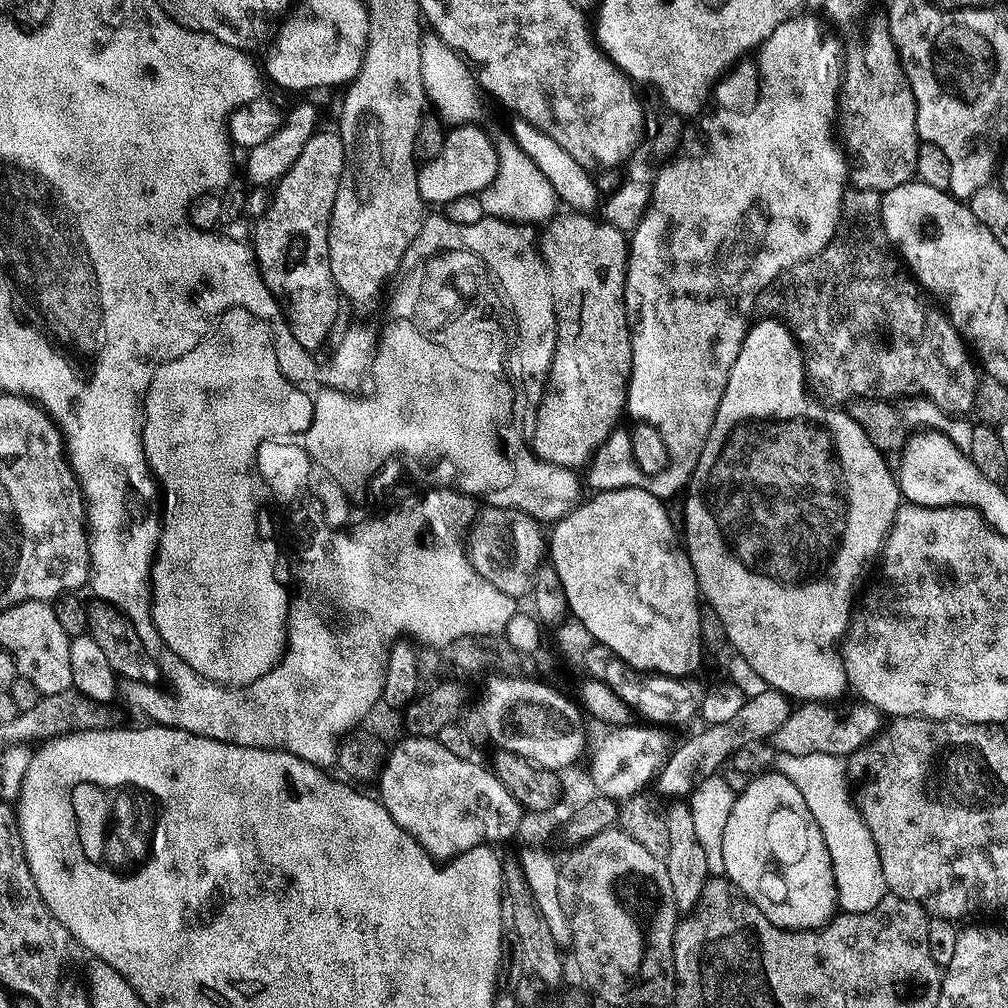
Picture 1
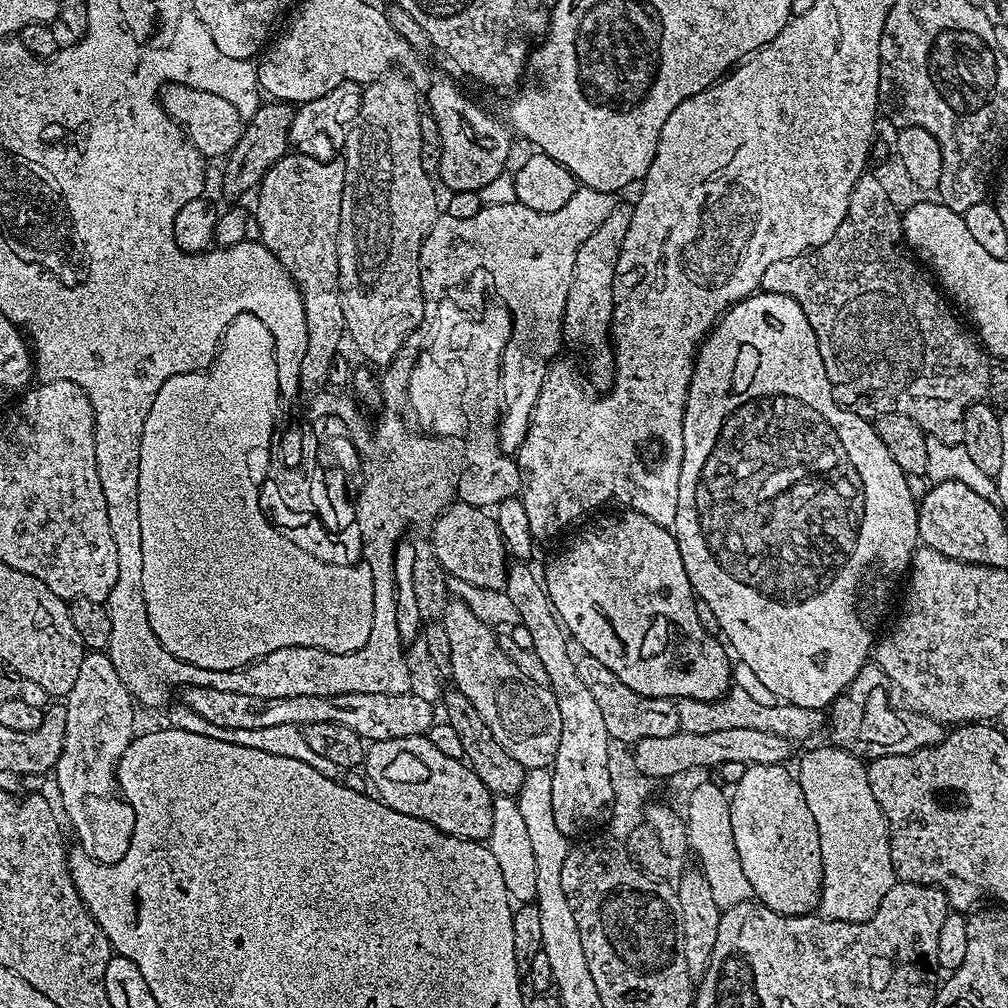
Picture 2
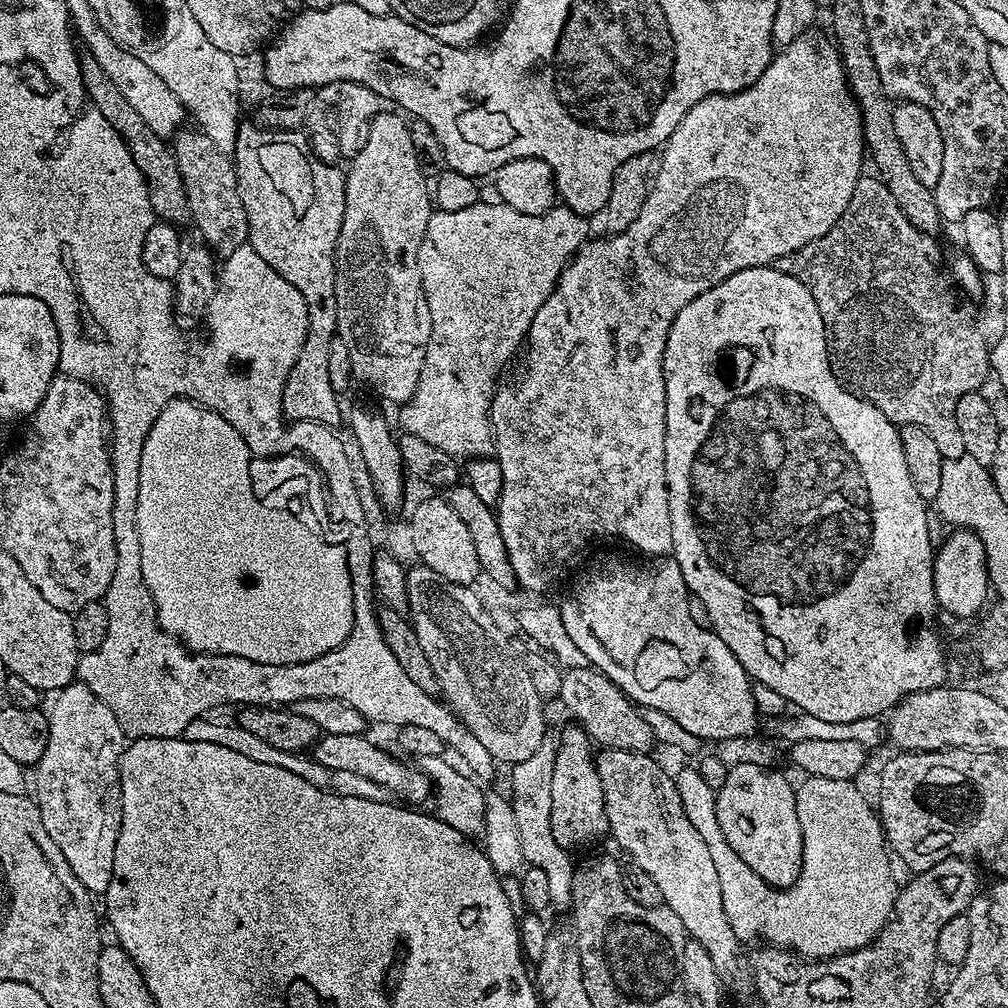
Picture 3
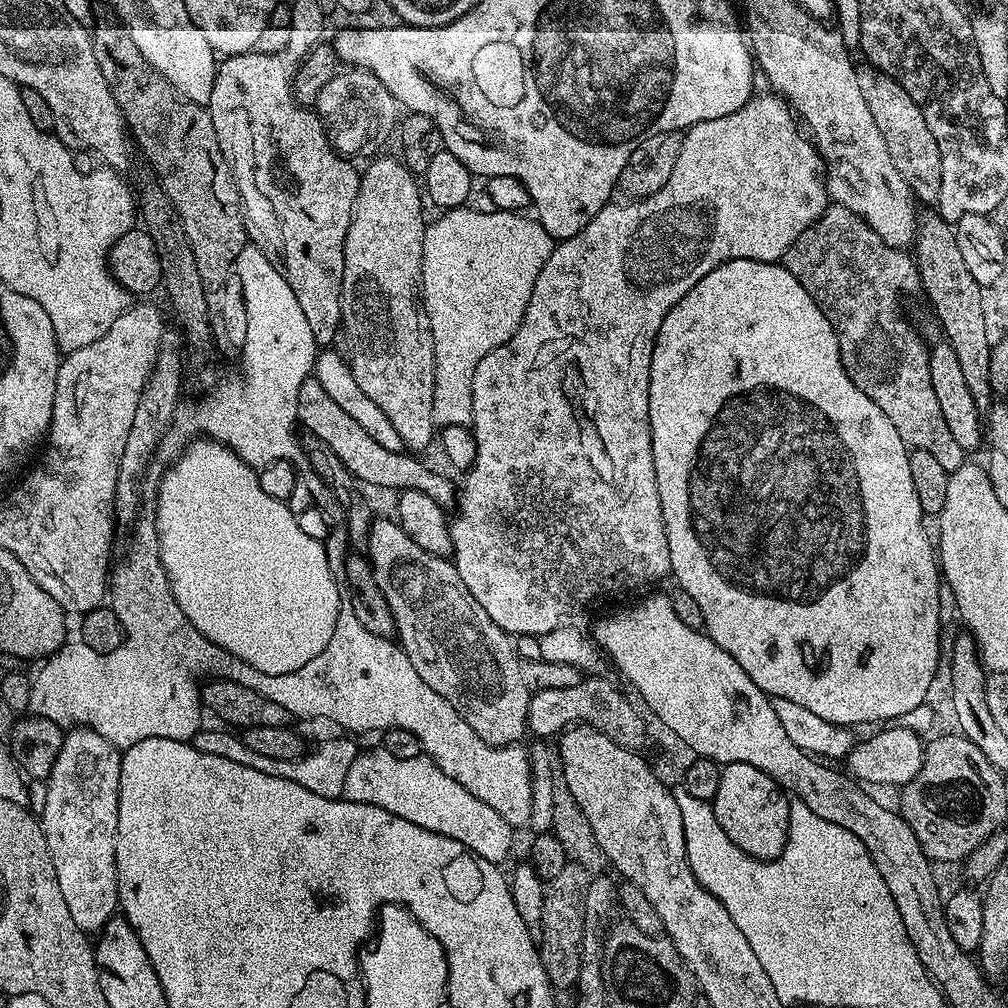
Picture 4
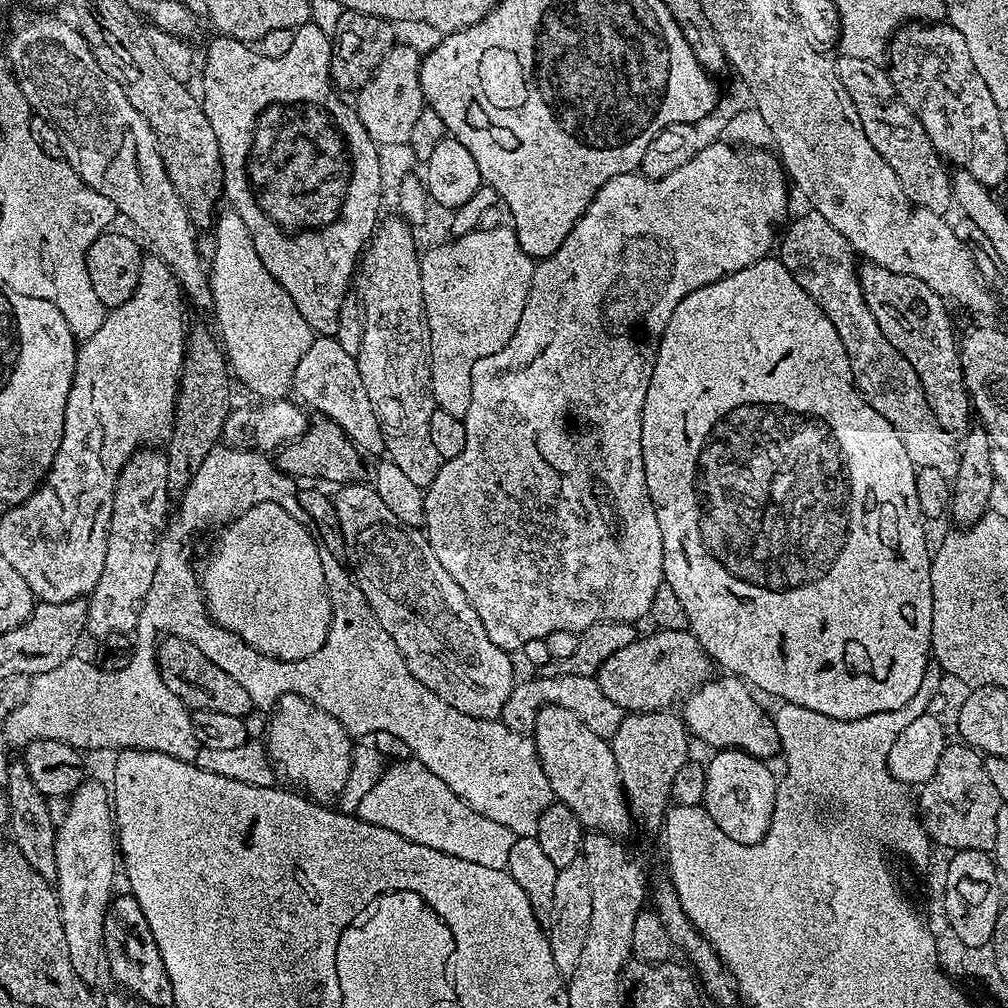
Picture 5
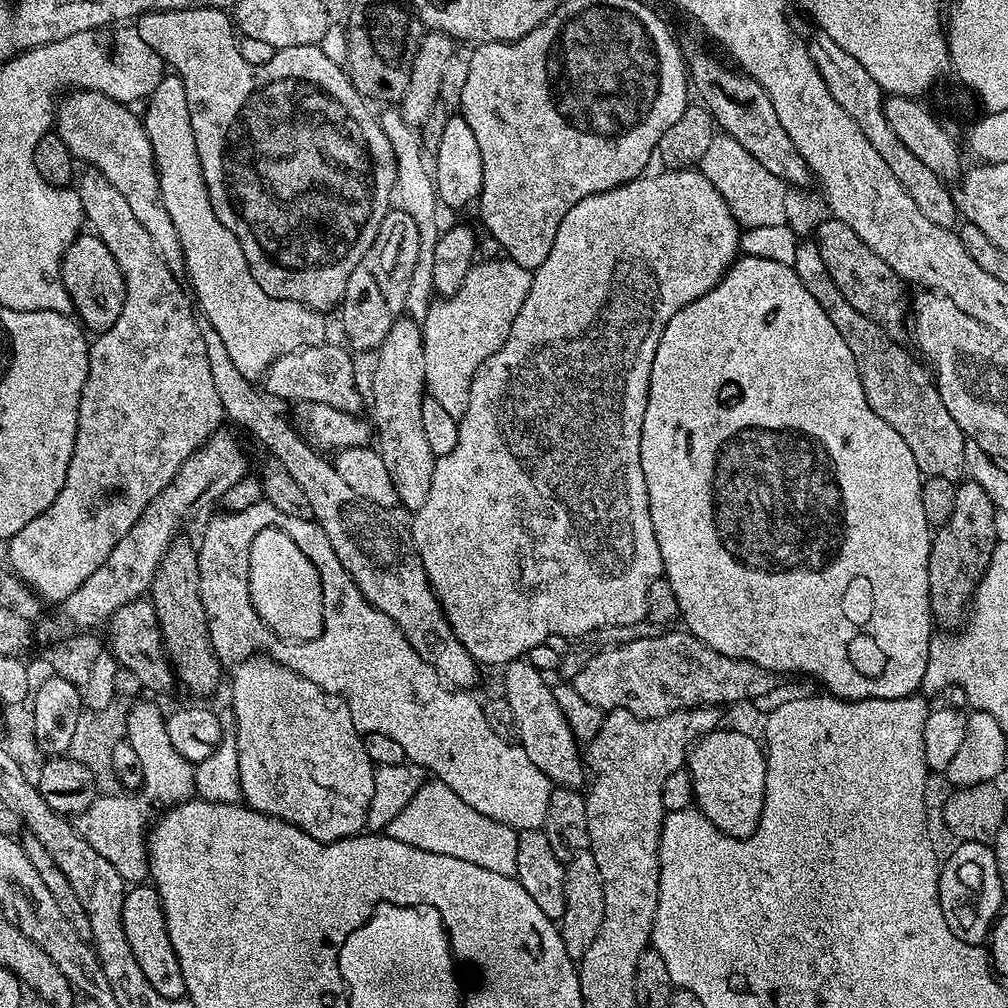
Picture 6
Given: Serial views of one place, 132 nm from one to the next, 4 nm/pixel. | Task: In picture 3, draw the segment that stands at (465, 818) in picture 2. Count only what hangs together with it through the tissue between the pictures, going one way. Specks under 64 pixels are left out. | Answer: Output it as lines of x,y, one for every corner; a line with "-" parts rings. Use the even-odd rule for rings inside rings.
330,734
321,735
311,749
311,759
316,760
322,766
326,766
332,772
338,770
350,770
354,774
362,774
362,778
370,778
382,785
393,797
401,796
401,801
416,806
419,800
429,799
433,791
431,780
420,771
419,767
403,764
396,756
391,756
384,748
371,744
367,735
361,734

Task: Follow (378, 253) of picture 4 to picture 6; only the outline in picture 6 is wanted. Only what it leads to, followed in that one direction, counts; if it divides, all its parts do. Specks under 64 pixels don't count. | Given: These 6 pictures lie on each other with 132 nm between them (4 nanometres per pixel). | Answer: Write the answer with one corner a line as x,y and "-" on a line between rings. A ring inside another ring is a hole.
411,318
396,320
374,357
376,369
372,372
371,416
374,436
382,462
386,462
386,470
390,470
390,480
394,482
394,490
400,499
399,507
409,508
409,513
415,514
422,510
426,494
430,494
430,481
434,478
438,459
430,450
430,442
426,442
426,430
422,430
426,354
421,325

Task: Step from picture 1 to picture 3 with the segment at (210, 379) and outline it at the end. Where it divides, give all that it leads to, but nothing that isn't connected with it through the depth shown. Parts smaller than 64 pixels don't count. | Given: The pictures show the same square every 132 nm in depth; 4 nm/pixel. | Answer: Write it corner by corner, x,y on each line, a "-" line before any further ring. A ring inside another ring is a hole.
185,400
183,404
172,404
172,408
164,408
162,414
158,414
146,436
146,446
142,446
142,466
138,470
136,533
142,558
142,578
154,598
160,628
176,637
188,651
206,656
250,658
262,663
272,660
270,666
290,666
288,660
295,660
297,664
310,662
319,657
316,652
320,655
327,653
320,648
320,640
344,640
355,622
348,552
341,546
320,544
315,536
308,535
306,528
300,528
300,524
286,521
277,514
264,513
248,492
246,461
248,456
244,453
244,444
240,444
240,436
236,436
224,420
216,420
216,412
200,412
200,408
192,408
192,400

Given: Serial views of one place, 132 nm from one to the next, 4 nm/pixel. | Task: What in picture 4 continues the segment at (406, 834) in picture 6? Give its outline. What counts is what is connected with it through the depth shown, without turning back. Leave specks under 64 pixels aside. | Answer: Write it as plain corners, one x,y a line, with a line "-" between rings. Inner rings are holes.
377,746
373,752
361,751
353,760
353,765
346,773
343,799
350,802
362,802
370,806
382,806
382,810
390,810
390,814
398,814
398,818
406,818
406,822
414,822
414,826
422,826
422,830
430,830
434,834
442,834
446,838
454,838
454,842
462,842
473,856
480,856
486,862
500,866
512,852
513,825
502,818
486,802
481,802
466,790
450,774
442,771
429,756
423,754
414,758
396,758
383,746

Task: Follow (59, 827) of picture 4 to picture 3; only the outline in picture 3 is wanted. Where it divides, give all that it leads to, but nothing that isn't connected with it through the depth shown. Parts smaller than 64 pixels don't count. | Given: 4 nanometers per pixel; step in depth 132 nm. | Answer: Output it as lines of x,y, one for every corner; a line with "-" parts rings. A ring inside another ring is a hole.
73,682
55,693
52,709
47,709
48,741
42,758
34,766
36,792
34,799
42,814
46,834
54,838
54,846
70,862
70,870
86,890
93,894
108,891
118,845
122,840
122,757
126,737
114,710
90,690
90,686

